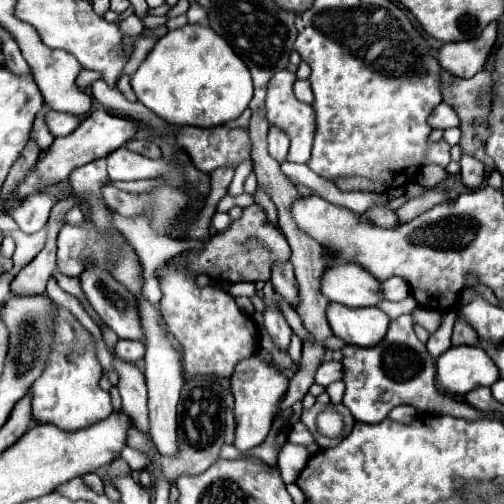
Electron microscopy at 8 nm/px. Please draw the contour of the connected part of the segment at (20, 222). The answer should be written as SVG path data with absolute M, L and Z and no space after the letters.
M41 192L41 194L33 194L25 202L21 202L13 210L13 218L15 218L19 230L25 234L39 232L47 224L49 212L57 204L57 198L59 198L59 194L43 194Z

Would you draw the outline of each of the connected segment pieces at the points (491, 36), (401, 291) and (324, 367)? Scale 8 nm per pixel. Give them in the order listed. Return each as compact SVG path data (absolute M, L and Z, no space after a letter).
M491 22L475 40L443 44L443 48L439 50L439 62L451 74L471 78L473 74L485 68L485 62L489 60L495 42L497 42L497 22Z
M389 278L385 282L381 282L381 294L383 294L383 300L405 300L409 296L409 286L407 282L403 282L401 278Z
M335 360L323 362L315 374L315 382L321 386L329 386L331 382L337 382L337 380L343 380L343 364Z

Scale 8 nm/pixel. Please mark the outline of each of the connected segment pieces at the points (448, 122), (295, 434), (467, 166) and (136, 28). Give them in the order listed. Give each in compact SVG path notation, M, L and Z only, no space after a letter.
M441 102L441 104L431 112L429 124L431 124L433 128L443 128L443 130L447 130L447 128L451 128L451 126L459 126L459 116L457 116L457 112L455 112L449 104Z
M301 420L293 424L293 428L291 428L291 432L289 432L289 438L287 438L287 440L289 440L289 442L293 442L293 444L303 444L303 446L309 446L309 444L313 444L313 442L315 442L313 434L309 432L309 428L307 428Z
M461 154L461 178L465 186L477 188L485 180L485 166L483 162L477 162L475 158L469 158L469 154Z
M127 16L123 22L121 22L121 32L125 36L137 36L143 32L143 22L139 22L135 16Z

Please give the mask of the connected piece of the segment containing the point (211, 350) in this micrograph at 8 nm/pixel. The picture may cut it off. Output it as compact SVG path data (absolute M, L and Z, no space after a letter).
M177 268L163 270L159 282L161 282L161 290L163 290L163 298L161 298L161 304L159 304L161 314L165 316L165 322L167 322L169 330L175 334L175 338L183 346L183 368L189 376L229 378L239 360L243 360L243 358L257 352L257 344L259 344L257 326L255 326L251 316L247 316L245 312L241 312L237 308L237 304L233 302L233 298L229 294L225 294L217 286L199 288L195 284L195 276L191 276L185 270L177 270Z

